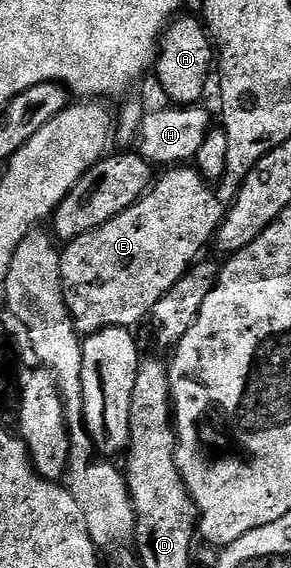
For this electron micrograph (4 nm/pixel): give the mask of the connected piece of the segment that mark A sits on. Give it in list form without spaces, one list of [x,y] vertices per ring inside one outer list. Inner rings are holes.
[[[198,16],[174,18],[173,24],[164,32],[159,47],[153,77],[159,80],[159,89],[168,97],[172,106],[198,106],[207,93],[207,80],[212,80],[213,66],[217,53],[213,48],[212,38],[207,32],[206,24]]]

